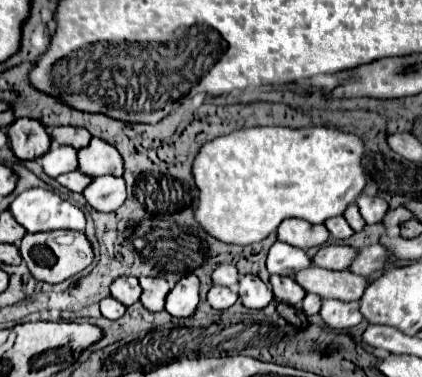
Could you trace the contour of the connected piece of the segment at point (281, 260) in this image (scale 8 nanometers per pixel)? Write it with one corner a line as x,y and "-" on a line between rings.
277,241
269,249
267,257
267,269
269,273
279,273
279,275
293,275
301,269
307,269
311,265
311,257
293,245

